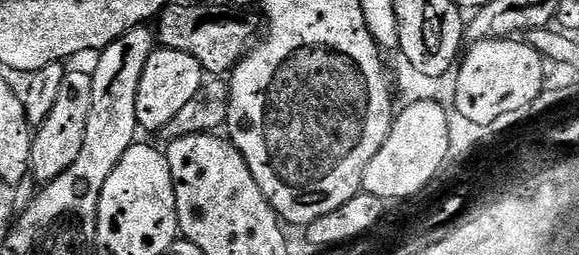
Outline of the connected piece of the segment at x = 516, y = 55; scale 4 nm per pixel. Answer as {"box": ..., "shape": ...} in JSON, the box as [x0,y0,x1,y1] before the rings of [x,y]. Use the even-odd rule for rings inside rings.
{"box":[455,40,546,126],"shape":[[[524,40],[474,41],[464,50],[455,69],[458,75],[455,111],[464,119],[487,126],[499,115],[525,108],[546,88],[545,67],[546,62],[540,54]]]}

